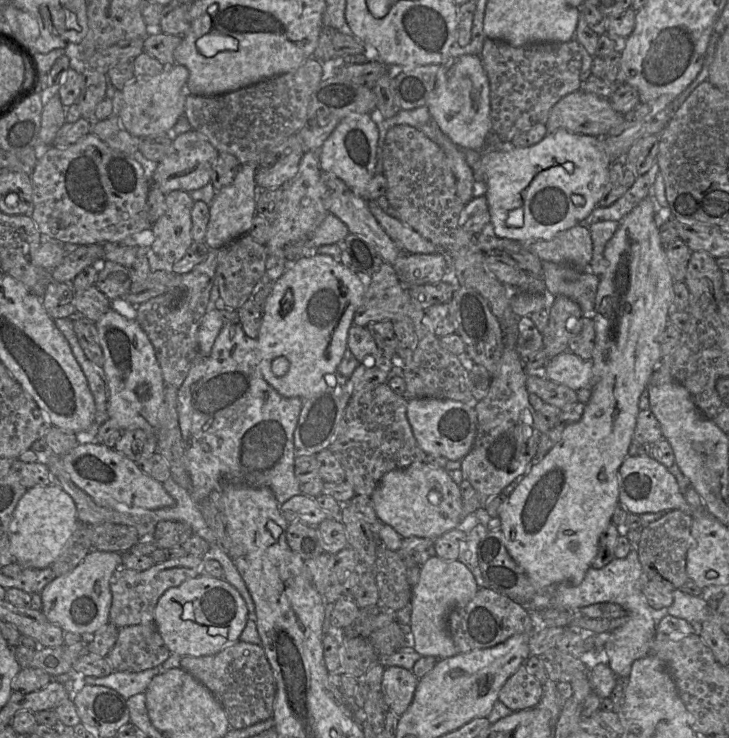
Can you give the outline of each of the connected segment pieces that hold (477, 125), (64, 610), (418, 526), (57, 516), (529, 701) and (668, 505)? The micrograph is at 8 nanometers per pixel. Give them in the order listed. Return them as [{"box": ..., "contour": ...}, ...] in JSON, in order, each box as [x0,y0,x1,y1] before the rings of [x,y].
[{"box":[426,54,491,150],"contour":[[[463,54],[450,64],[440,65],[426,107],[432,121],[456,146],[481,150],[491,132],[491,106],[489,80],[480,57]]]},{"box":[41,549,123,640],"contour":[[[93,549],[70,573],[56,577],[41,592],[42,612],[64,632],[82,635],[87,640],[109,622],[112,605],[110,580],[114,572],[123,567],[122,553]]]},{"box":[370,462,463,539],"contour":[[[426,462],[387,472],[370,496],[379,521],[391,526],[402,538],[437,539],[456,529],[463,519],[463,502],[459,485],[445,468]]]},{"box":[8,485,77,568],"contour":[[[54,485],[27,489],[14,510],[8,531],[10,551],[15,563],[23,568],[51,567],[77,527],[75,502],[63,489]]]},{"box":[499,664,543,712],"contour":[[[522,664],[501,688],[499,701],[513,712],[526,710],[538,705],[543,691],[543,684]]]},{"box":[619,456,694,517],"contour":[[[627,456],[619,469],[619,505],[630,514],[642,515],[679,510],[692,517],[694,509],[686,502],[676,478],[669,469],[650,456]]]}]

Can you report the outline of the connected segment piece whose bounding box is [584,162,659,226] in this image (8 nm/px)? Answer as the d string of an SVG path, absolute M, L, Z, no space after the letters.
M657 162L643 175L639 175L634 184L609 207L597 206L584 220L585 225L590 226L602 221L620 222L630 213L642 200L652 196L652 186L659 173Z

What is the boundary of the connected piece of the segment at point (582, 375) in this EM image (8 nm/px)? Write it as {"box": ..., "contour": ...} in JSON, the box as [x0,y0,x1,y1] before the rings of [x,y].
{"box":[543,350,593,391],"contour":[[[567,350],[550,359],[543,369],[543,375],[558,384],[574,391],[593,386],[593,363],[583,360]]]}

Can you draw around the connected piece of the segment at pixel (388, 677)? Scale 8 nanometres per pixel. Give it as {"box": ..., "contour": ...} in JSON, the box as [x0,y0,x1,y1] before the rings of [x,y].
{"box":[381,666,419,717],"contour":[[[397,666],[386,667],[381,682],[386,713],[392,711],[401,717],[410,706],[418,683],[419,679],[412,671]]]}

